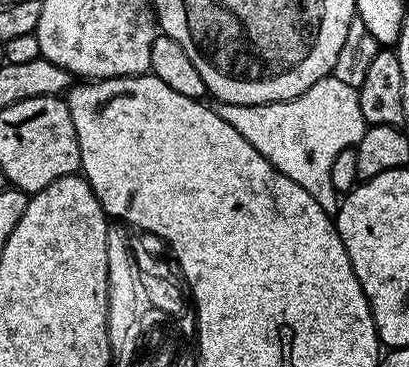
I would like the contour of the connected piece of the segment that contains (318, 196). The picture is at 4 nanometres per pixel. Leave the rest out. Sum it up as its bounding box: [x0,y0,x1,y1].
[215,17,380,214]

